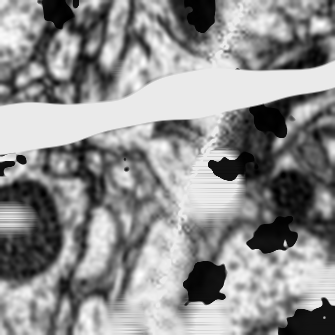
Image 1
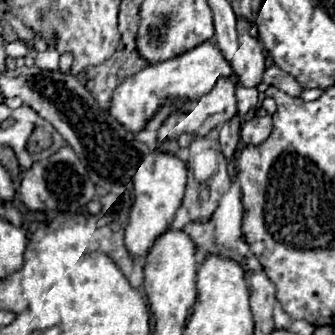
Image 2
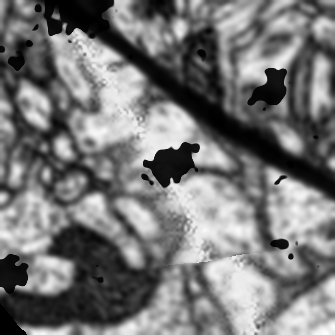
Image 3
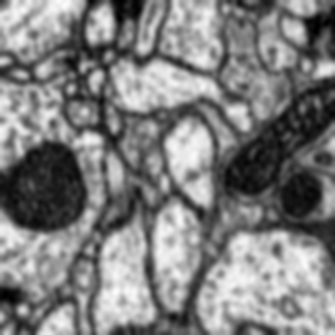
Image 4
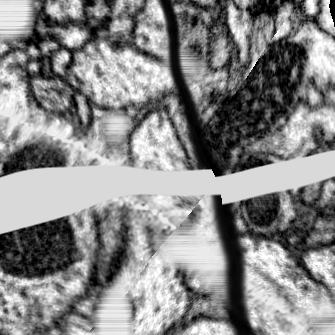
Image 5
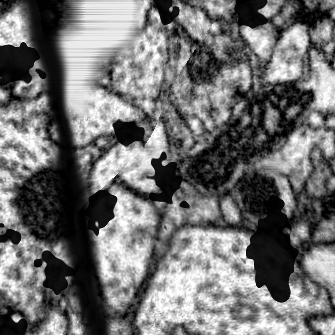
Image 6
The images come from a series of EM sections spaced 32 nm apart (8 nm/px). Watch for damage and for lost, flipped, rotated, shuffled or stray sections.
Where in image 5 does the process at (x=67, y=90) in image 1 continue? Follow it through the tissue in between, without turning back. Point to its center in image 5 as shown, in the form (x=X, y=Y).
(x=61, y=58)

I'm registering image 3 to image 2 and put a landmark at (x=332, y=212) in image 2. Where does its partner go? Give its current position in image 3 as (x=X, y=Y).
(x=94, y=298)

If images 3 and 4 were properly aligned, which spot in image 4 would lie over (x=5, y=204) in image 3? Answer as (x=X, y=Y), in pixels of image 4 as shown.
(x=26, y=83)

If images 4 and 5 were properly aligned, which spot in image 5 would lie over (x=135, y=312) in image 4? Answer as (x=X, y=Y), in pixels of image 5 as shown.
(x=169, y=316)

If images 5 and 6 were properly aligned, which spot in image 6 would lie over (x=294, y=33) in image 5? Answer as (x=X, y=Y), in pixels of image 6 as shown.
(x=306, y=79)

